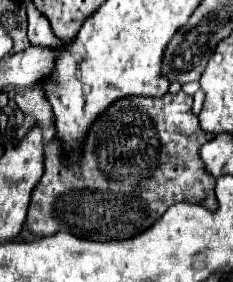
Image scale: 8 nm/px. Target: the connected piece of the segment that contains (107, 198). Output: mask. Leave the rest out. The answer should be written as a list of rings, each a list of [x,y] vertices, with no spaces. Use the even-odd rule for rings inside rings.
[[[185,92],[167,94],[159,100],[139,100],[137,96],[119,100],[119,104],[113,104],[95,122],[95,128],[91,128],[79,166],[67,168],[61,164],[61,144],[57,138],[45,146],[45,174],[33,190],[25,224],[35,236],[71,232],[79,238],[107,242],[125,240],[147,230],[175,202],[191,202],[207,210],[217,210],[215,178],[205,172],[205,164],[199,156],[201,146],[213,138],[215,134],[201,130],[197,116],[191,112],[191,96]]]

